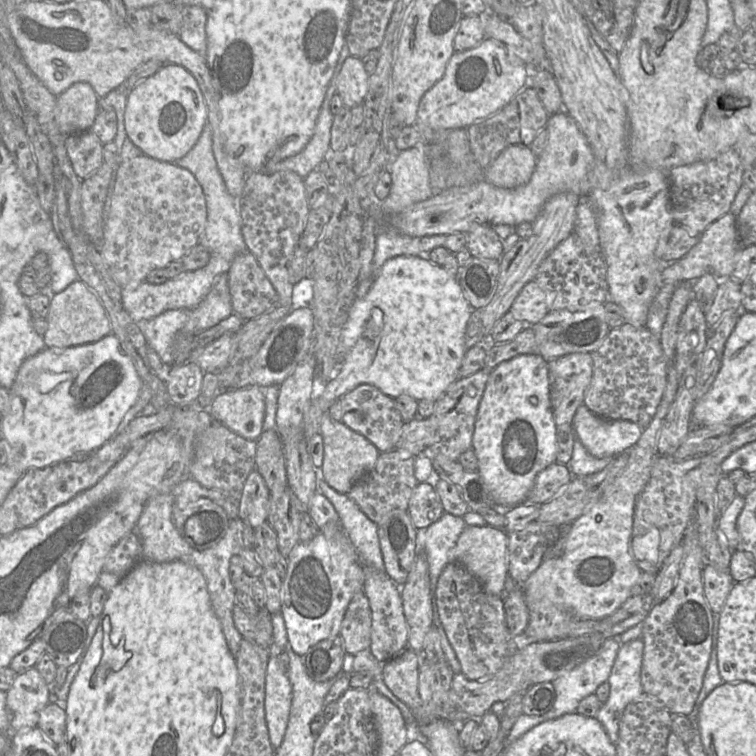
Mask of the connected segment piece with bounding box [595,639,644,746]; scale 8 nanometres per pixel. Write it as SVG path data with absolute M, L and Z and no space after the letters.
M641 639L621 644L607 680L610 686L608 700L595 716L615 746L624 709L644 694L641 684L643 652L644 644Z

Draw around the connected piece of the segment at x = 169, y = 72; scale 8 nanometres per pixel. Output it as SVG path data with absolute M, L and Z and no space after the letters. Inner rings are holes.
M164 64L128 92L124 125L128 138L142 154L173 163L195 145L208 122L207 105L194 76L178 64Z

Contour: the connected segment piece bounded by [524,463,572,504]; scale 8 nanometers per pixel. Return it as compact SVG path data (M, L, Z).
M552 463L540 471L524 503L543 504L553 498L572 479L564 464Z

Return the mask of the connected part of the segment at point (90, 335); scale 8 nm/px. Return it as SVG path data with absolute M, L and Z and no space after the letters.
M77 280L57 294L51 294L47 315L48 330L44 334L46 347L67 348L94 343L112 333L112 325L106 308L94 289Z

